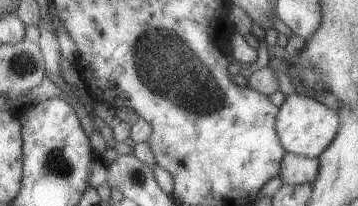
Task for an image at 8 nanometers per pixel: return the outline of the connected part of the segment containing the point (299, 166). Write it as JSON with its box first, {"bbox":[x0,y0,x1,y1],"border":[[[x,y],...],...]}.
{"bbox":[280,153,320,185],"border":[[[286,153],[281,162],[280,178],[284,183],[313,185],[319,175],[320,163],[317,157],[303,157],[294,153]]]}

